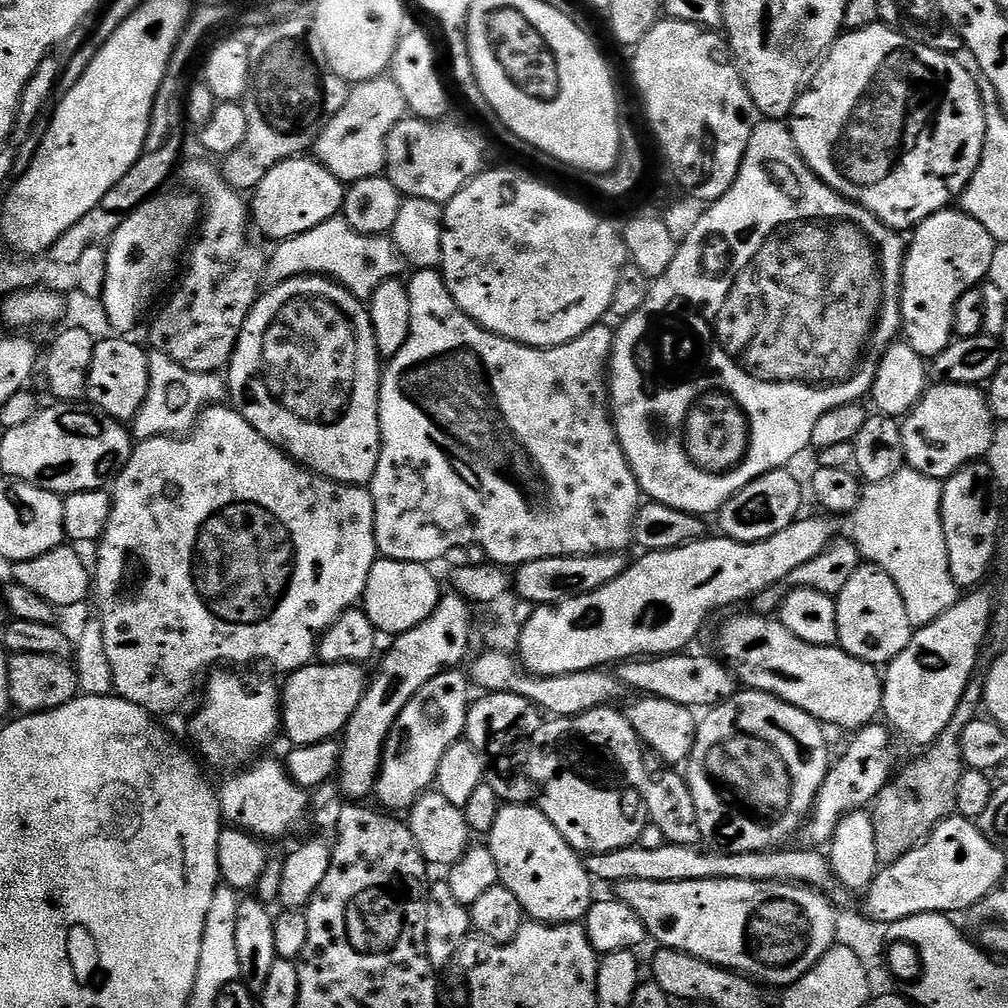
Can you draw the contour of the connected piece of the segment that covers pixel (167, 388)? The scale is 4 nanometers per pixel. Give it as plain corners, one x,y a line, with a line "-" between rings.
148,352
150,386
142,410
131,421
130,431
137,441
149,440
155,436
179,437
196,427
200,413
205,408
223,401
226,396
226,384
219,375
211,372
188,372
178,362
174,362
165,352

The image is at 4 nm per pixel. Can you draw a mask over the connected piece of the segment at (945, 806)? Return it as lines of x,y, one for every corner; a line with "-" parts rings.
974,678
968,682
949,725
935,743
919,755
922,757
902,766
873,801
870,815
874,822
874,843
883,865
904,857
910,849
923,843
941,821
956,812
958,786
966,771
962,758
962,731
979,717
984,694
985,679

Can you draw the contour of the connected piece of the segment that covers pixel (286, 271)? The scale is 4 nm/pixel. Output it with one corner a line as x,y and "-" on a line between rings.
343,218
327,220
306,234
281,240
266,260
266,280
275,286
299,276
326,276
336,281
359,300
371,301
382,282
403,277
406,263
391,235
367,236

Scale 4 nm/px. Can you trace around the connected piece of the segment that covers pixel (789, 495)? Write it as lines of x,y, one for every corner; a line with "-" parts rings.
788,470
761,472
754,482
750,482
738,494
734,494
720,507
719,531
730,540
738,542
758,542
786,530
801,515
800,507
806,500
806,492
800,489
800,484
788,473

